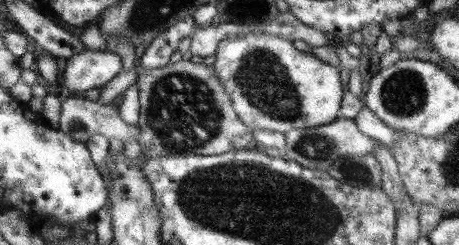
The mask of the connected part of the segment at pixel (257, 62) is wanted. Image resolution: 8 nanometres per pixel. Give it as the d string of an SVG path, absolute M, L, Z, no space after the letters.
M264 32L240 35L227 37L221 43L213 66L217 78L221 79L226 93L232 98L237 115L250 131L270 130L285 135L294 128L313 128L330 124L336 120L344 90L340 82L340 72L334 66L324 64L322 60L314 58L312 53L296 50L288 39Z

